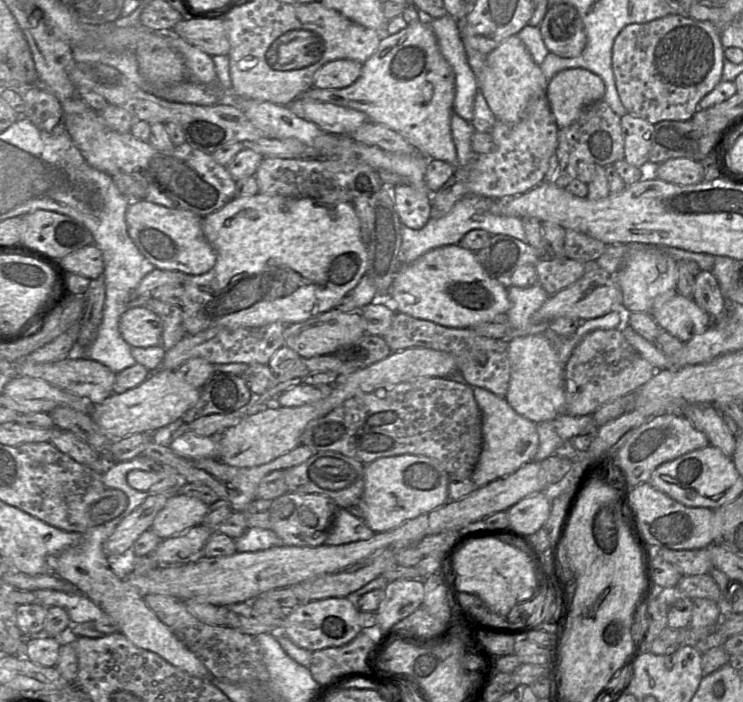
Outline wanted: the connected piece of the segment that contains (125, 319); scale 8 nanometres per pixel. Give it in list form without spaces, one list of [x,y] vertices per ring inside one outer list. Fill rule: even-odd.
[[[145,306],[127,309],[120,318],[119,330],[131,347],[148,348],[162,344],[162,321]]]

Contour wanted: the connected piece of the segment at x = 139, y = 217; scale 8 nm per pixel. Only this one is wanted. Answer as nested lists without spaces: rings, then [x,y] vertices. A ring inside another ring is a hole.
[[[146,199],[133,200],[126,211],[128,234],[155,268],[201,275],[211,270],[217,254],[205,238],[202,217],[184,209],[168,208]]]

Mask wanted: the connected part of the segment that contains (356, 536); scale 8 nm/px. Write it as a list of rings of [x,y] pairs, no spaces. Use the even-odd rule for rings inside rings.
[[[341,508],[333,532],[327,537],[325,544],[340,545],[367,540],[374,534],[364,519],[356,517],[345,508]]]

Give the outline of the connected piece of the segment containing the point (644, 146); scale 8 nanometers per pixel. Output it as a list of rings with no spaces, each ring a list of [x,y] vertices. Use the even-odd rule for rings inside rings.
[[[631,113],[620,118],[624,138],[624,160],[635,167],[647,165],[654,125]]]

